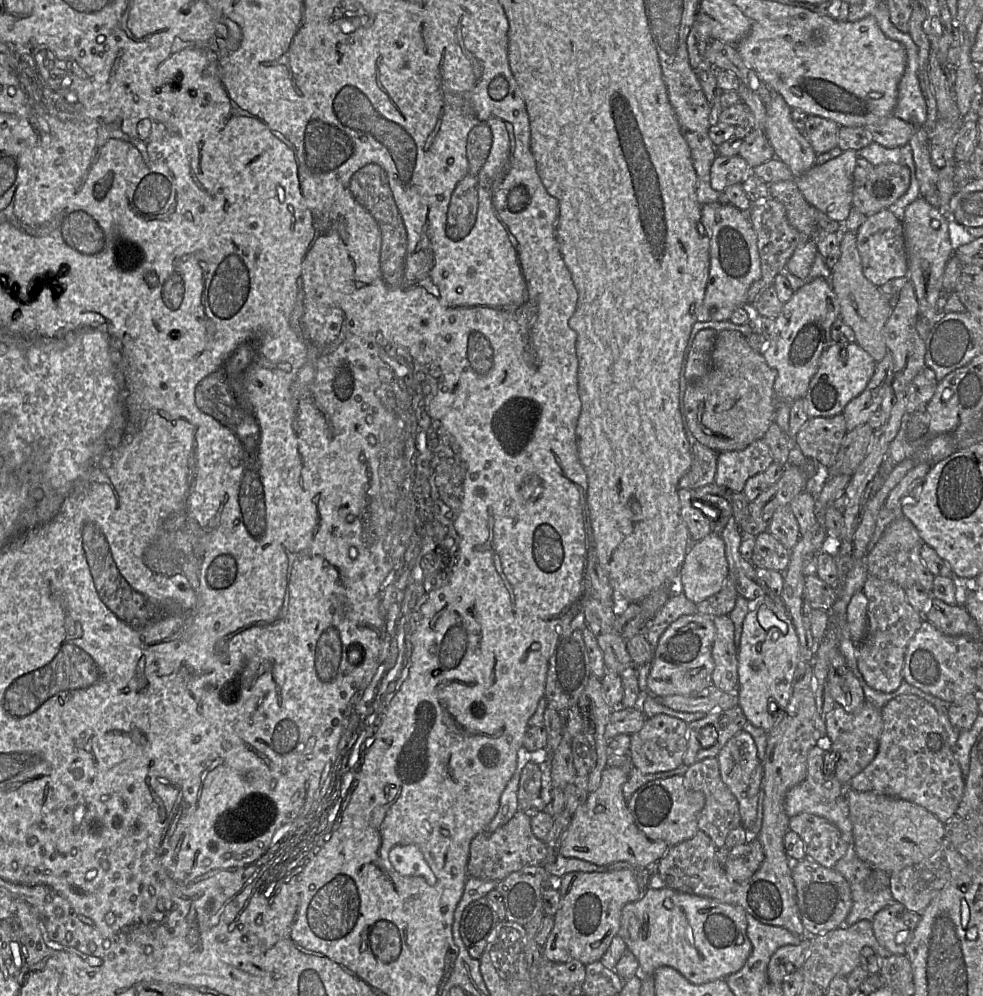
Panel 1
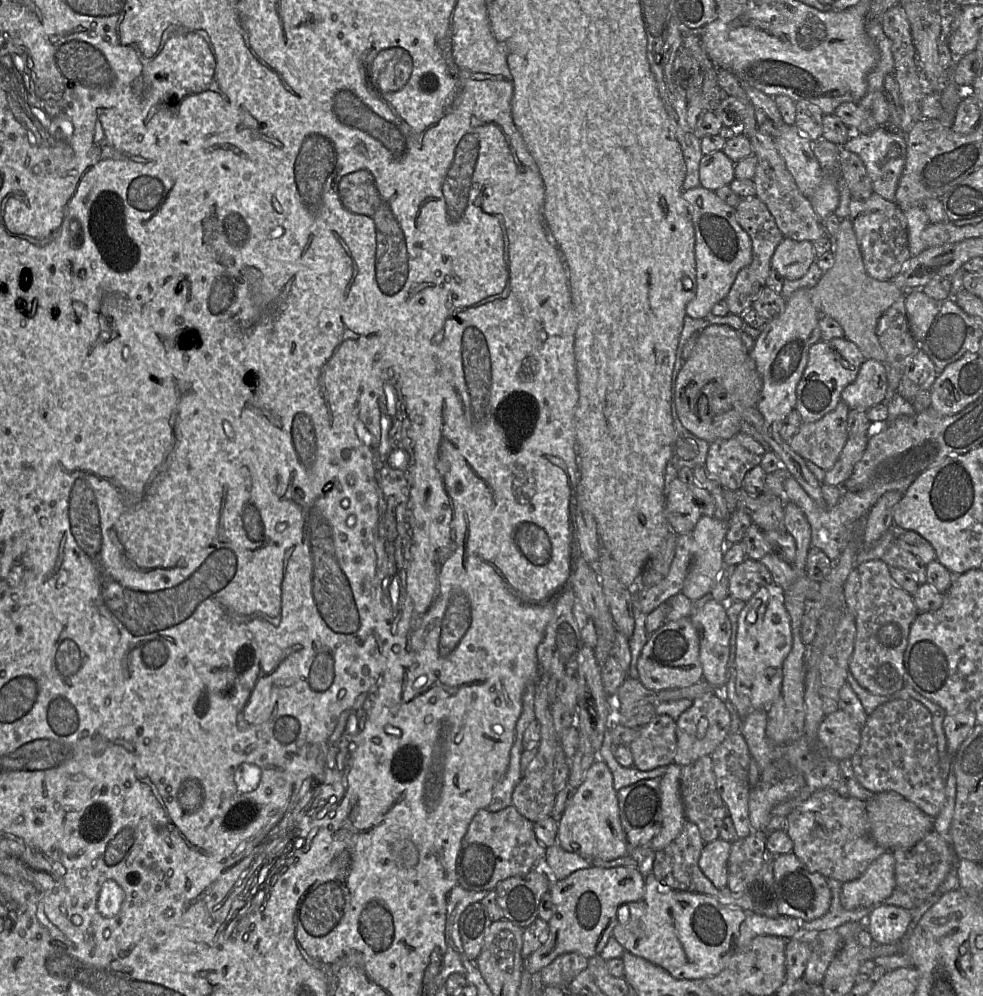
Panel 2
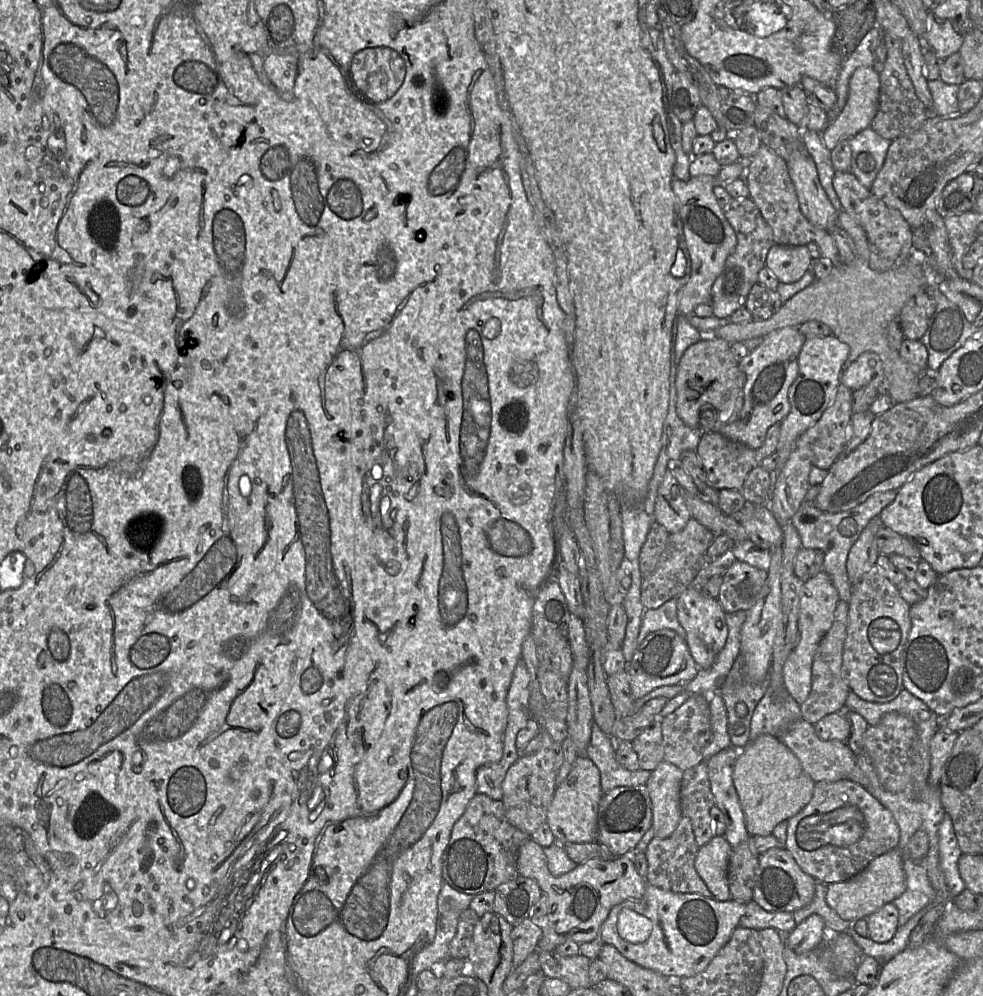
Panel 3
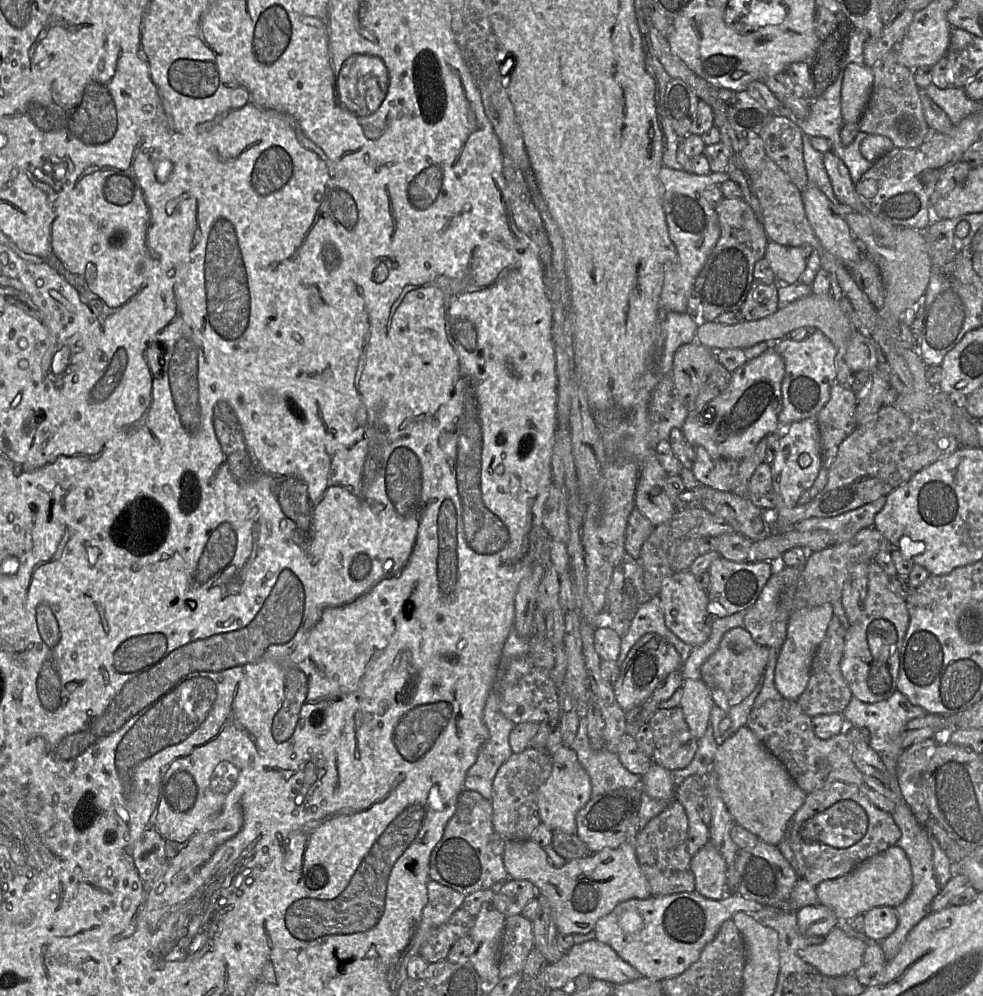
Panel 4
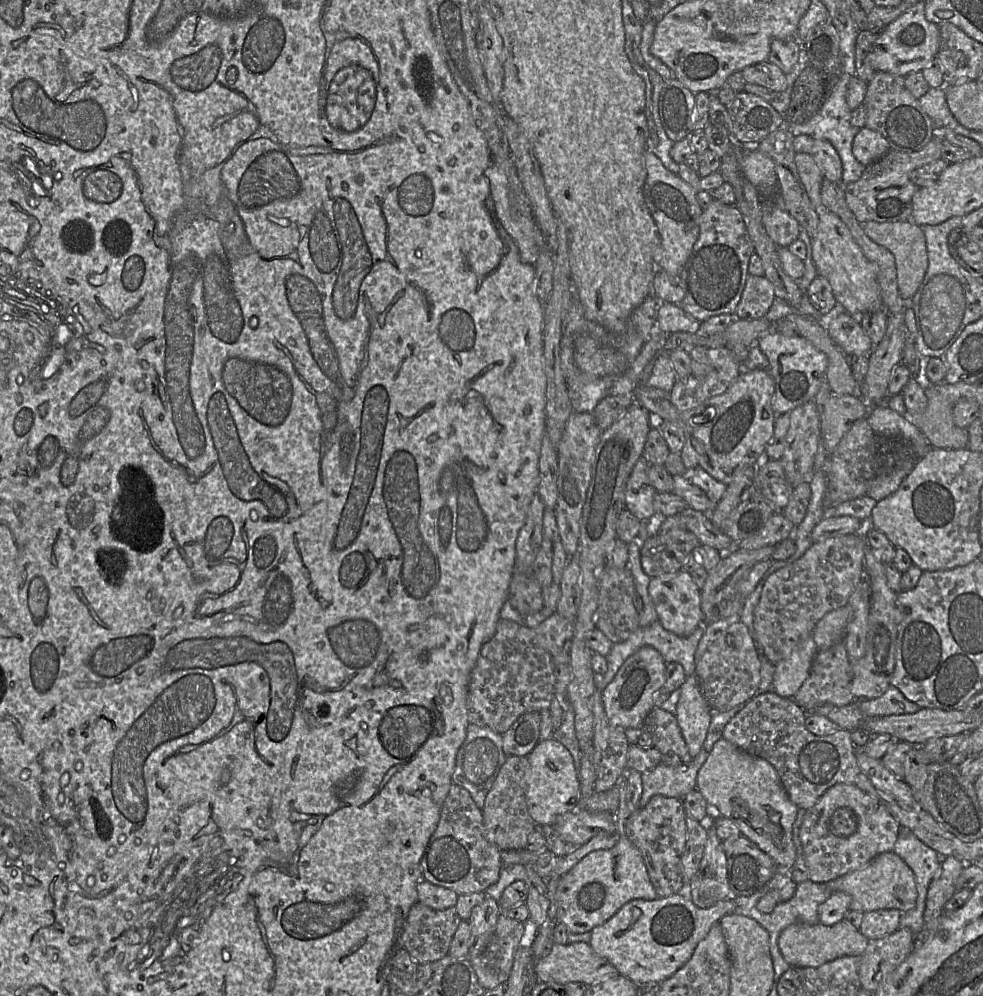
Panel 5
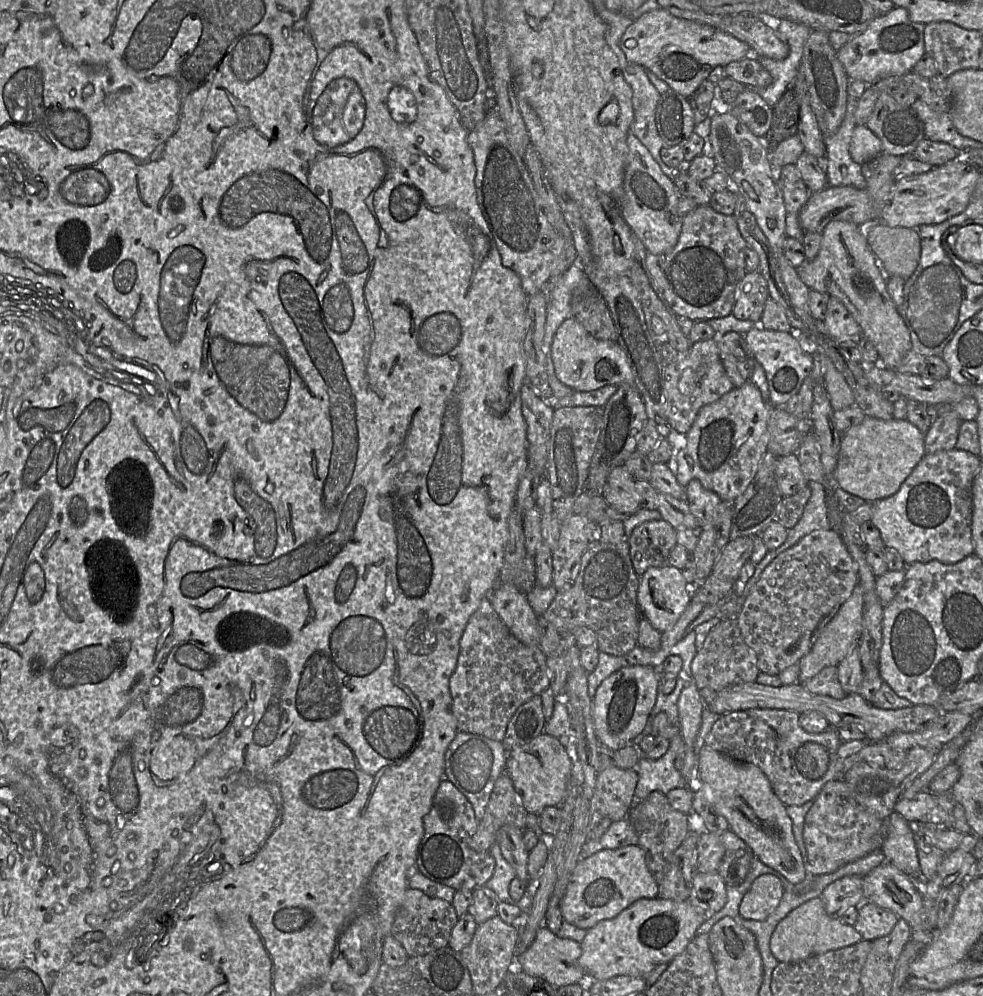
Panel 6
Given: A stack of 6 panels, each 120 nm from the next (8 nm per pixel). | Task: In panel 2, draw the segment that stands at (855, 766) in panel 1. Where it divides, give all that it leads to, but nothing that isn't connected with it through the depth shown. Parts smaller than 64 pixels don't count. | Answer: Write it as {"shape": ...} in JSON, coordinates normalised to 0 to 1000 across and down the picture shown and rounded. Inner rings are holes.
{"shape":[[[856,712],[839,718],[832,731],[832,742],[842,757],[854,764],[866,762],[874,751],[877,731]]]}

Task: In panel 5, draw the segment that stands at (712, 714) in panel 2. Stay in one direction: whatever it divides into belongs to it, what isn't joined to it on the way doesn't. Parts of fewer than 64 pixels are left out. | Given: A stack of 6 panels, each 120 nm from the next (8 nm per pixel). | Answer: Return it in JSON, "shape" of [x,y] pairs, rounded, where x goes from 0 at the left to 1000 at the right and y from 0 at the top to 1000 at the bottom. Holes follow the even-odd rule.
{"shape":[[[665,710],[656,722],[656,730],[664,741],[664,749],[672,756],[673,766],[695,769],[704,764],[687,718]]]}

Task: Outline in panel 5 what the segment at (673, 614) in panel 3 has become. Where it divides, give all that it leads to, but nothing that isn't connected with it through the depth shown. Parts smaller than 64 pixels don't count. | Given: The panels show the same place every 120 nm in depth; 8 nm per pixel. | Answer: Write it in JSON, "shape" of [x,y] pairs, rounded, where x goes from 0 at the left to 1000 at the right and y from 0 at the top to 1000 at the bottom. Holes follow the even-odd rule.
{"shape":[[[667,622],[663,627],[656,630],[649,630],[636,644],[631,646],[624,646],[621,655],[615,660],[617,665],[617,673],[613,678],[604,677],[604,687],[608,693],[613,693],[625,681],[631,669],[636,663],[645,657],[648,653],[655,649],[662,649],[667,652],[678,667],[681,665],[691,666],[698,679],[707,677],[707,663],[706,657],[710,648],[710,645],[715,637],[715,628],[700,639],[693,640],[674,631],[670,622]]]}

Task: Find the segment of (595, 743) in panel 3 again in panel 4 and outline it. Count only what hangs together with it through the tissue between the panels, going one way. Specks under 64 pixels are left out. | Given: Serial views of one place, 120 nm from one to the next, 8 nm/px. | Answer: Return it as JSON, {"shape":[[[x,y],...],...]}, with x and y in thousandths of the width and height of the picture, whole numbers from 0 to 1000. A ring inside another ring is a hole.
{"shape":[[[590,719],[588,733],[580,751],[586,755],[589,765],[600,779],[602,800],[631,791],[653,789],[653,780],[639,774],[633,768],[627,756],[624,756],[616,751],[609,753],[604,753],[601,751],[597,738],[597,723],[595,719]]]}

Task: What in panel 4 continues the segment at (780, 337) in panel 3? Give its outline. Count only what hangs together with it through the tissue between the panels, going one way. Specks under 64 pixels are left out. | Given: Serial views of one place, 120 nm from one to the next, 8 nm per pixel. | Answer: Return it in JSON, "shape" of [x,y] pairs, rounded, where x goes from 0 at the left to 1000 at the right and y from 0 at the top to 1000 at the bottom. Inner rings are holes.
{"shape":[[[784,346],[771,358],[760,361],[744,374],[740,391],[721,403],[718,411],[711,409],[701,413],[692,430],[699,444],[705,449],[716,449],[725,461],[755,463],[762,459],[775,440],[791,434],[795,429],[791,416],[796,409],[798,376],[798,362]],[[722,411],[726,413],[724,416]],[[717,418],[721,420],[716,421]]]}

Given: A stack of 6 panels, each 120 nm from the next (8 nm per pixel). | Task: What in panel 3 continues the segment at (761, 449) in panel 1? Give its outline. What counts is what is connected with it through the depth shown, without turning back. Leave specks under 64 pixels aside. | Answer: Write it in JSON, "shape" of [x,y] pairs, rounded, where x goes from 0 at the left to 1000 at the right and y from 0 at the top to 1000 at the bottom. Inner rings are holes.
{"shape":[[[716,434],[708,455],[714,465],[720,488],[754,493],[762,474],[773,467],[768,452],[743,442],[731,434]]]}

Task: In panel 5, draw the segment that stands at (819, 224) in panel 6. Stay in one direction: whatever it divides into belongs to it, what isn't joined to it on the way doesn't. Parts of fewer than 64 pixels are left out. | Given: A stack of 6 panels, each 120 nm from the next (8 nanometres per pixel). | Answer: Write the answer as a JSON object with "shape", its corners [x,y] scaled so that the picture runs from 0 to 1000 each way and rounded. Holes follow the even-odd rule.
{"shape":[[[949,136],[947,141],[934,152],[905,151],[898,158],[881,167],[872,182],[858,185],[860,201],[872,222],[874,224],[925,222],[929,197],[934,190],[926,180],[926,174],[936,167],[957,160],[959,141],[961,140]]]}

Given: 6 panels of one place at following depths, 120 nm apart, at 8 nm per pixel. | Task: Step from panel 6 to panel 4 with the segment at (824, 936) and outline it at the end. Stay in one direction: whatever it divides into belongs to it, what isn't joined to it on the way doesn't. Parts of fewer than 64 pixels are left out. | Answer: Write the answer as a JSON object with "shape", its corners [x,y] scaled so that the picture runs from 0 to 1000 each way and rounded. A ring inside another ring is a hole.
{"shape":[[[852,929],[836,947],[821,950],[812,960],[838,980],[869,978],[877,967],[882,948],[872,941],[862,939]]]}

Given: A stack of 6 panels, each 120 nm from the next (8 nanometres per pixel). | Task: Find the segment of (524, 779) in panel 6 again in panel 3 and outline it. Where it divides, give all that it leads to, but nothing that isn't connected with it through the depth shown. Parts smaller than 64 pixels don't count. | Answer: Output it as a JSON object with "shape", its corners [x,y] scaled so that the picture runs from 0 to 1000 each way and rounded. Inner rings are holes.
{"shape":[[[588,758],[576,782],[566,790],[557,810],[555,826],[560,829],[566,846],[574,848],[607,844],[608,809],[613,797],[608,770],[595,758]]]}

